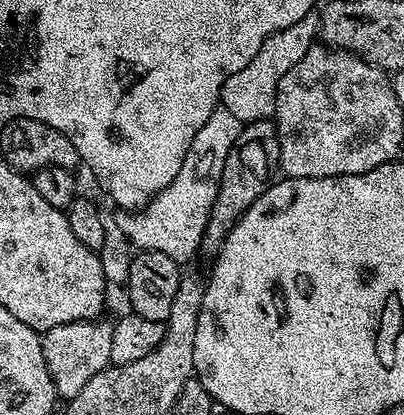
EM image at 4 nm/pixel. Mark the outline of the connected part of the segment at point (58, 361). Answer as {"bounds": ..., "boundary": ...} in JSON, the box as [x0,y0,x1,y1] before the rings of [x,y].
{"bounds":[41,319,113,399],"boundary":[[[98,319],[60,323],[60,327],[52,327],[41,334],[44,363],[52,375],[54,391],[59,398],[69,399],[80,395],[84,383],[111,364],[113,330],[109,320]]]}

